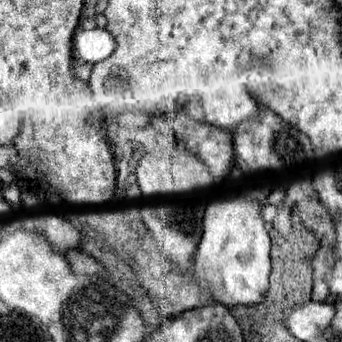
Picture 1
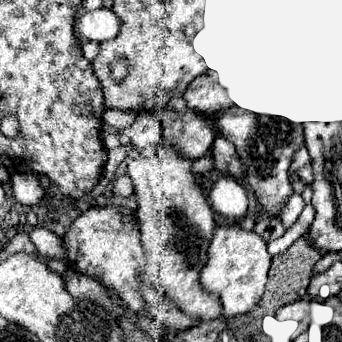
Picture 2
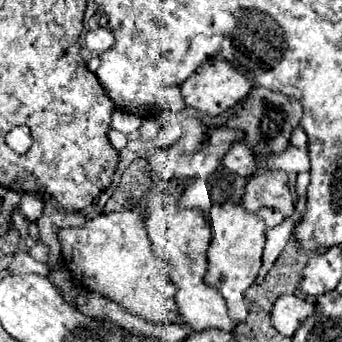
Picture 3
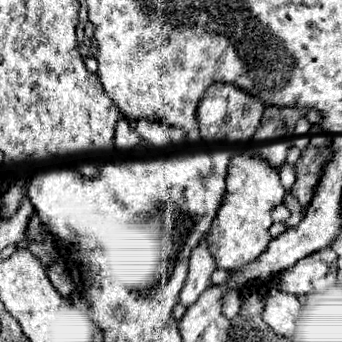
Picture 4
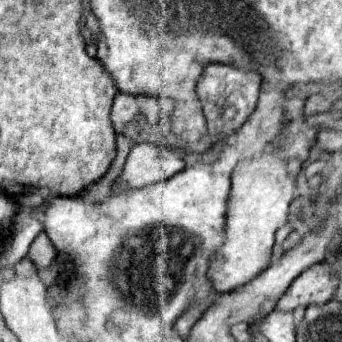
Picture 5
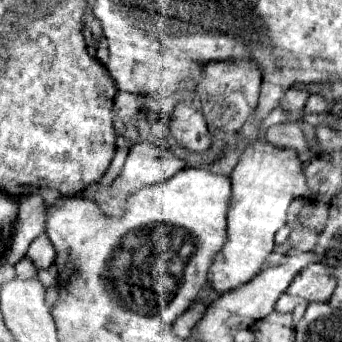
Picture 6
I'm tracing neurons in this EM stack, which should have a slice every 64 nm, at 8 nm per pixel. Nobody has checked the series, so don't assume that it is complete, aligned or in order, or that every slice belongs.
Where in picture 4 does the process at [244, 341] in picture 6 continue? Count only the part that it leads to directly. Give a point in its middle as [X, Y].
[231, 302]

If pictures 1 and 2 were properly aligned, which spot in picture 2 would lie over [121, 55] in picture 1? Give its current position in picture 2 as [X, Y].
[127, 37]

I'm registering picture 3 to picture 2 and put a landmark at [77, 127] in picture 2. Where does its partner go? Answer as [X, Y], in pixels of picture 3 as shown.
[84, 135]

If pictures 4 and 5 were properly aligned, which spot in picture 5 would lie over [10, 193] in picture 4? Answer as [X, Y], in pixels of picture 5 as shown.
[18, 216]

